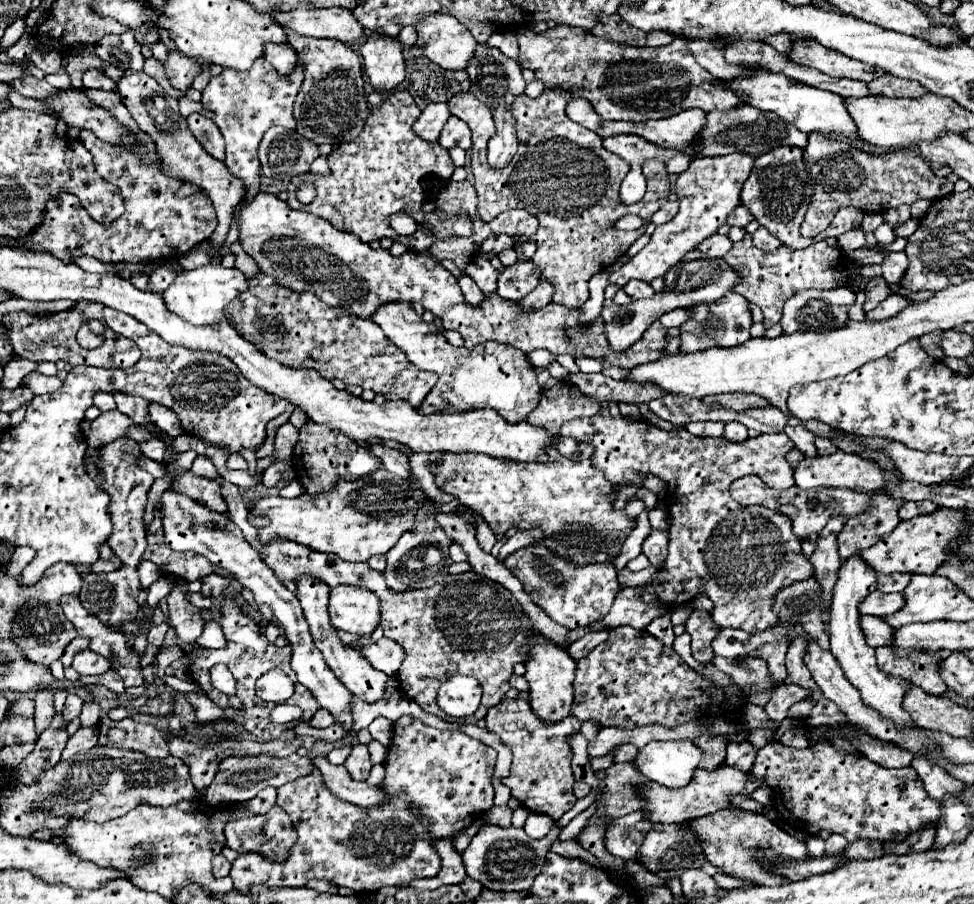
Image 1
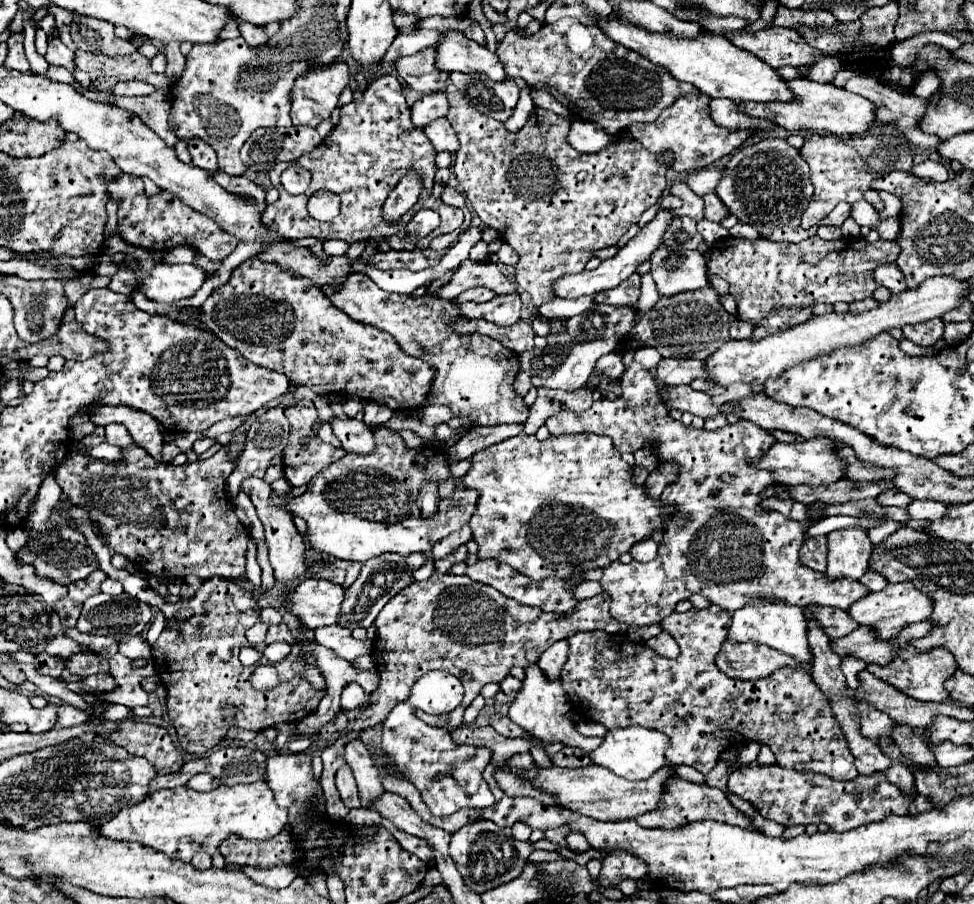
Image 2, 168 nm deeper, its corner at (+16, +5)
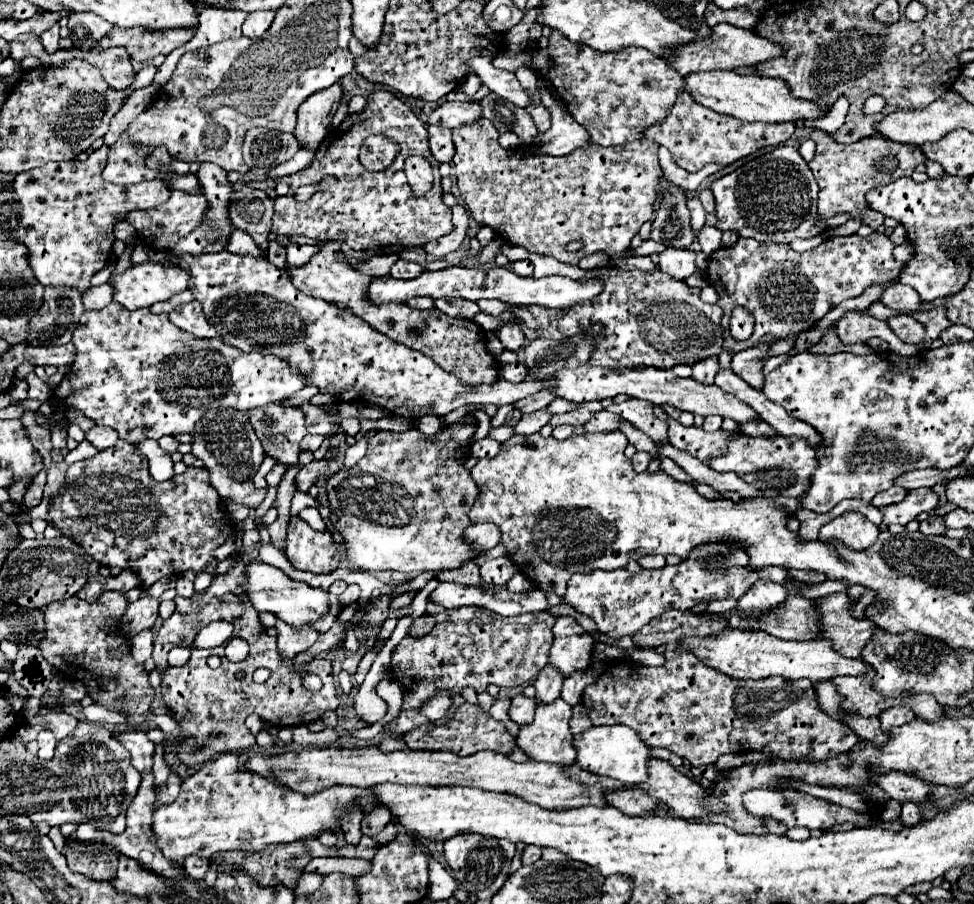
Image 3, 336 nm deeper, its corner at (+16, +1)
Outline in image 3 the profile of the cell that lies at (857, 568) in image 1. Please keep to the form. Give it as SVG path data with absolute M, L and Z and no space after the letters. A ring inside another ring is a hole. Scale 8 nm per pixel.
M852 512L852 514L840 514L832 518L832 522L822 526L820 540L828 542L830 538L836 538L854 550L864 550L876 542L878 534L880 530L876 524L872 524L866 516Z

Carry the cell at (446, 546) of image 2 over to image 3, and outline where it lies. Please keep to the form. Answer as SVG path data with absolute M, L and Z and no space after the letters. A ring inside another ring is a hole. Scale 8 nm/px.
M474 524L466 530L464 538L476 546L476 550L490 550L500 542L500 528L496 524Z

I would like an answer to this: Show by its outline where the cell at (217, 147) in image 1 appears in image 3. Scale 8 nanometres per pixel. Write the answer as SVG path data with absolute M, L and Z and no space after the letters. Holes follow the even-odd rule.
M204 162L200 172L198 172L200 188L204 196L208 198L208 214L206 214L206 226L214 226L222 232L224 240L222 244L228 242L234 226L228 218L228 202L232 202L232 186L226 180L226 172L220 170L220 166Z

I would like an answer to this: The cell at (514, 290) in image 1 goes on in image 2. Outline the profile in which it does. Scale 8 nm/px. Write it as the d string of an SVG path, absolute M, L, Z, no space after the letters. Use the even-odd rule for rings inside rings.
M470 288L470 290L466 290L466 292L462 292L458 298L456 298L456 302L468 302L468 300L472 300L472 302L488 302L488 300L492 300L492 298L496 298L498 294L494 294L494 290L488 290L488 288Z

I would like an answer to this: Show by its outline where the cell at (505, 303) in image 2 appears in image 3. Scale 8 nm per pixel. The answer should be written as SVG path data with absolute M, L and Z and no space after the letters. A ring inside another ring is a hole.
M504 324L500 330L496 330L504 348L506 350L512 350L512 352L518 352L522 346L524 346L524 334L520 330L518 324Z

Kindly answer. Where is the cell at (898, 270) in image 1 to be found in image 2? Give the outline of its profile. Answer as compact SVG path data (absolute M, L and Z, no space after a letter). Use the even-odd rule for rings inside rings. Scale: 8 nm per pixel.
M880 264L876 270L874 270L874 280L878 286L884 286L888 288L892 294L898 294L902 290L906 290L906 282L904 282L904 276L900 274L900 268L896 264Z

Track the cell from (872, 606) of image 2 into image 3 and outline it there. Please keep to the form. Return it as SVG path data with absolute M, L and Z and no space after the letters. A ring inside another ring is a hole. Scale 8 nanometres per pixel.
M844 592L828 594L828 598L812 600L820 610L820 638L826 638L836 646L838 654L846 658L860 658L860 650L872 638L876 624L870 618L856 620L850 616L850 600Z

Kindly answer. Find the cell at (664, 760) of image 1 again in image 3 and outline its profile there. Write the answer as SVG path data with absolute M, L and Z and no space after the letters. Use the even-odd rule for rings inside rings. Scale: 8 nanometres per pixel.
M622 724L592 726L592 728L584 730L582 734L576 734L572 738L572 746L576 748L576 762L592 774L600 774L600 776L620 780L626 786L640 784L648 778L646 766L648 766L650 750L648 750L646 742L642 742L640 736L628 726L622 726Z

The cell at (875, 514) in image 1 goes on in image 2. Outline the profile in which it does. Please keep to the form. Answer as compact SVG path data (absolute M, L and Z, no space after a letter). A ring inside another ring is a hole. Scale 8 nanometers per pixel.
M808 538L802 542L802 550L800 550L800 562L816 572L826 572L826 552L828 544L826 538Z

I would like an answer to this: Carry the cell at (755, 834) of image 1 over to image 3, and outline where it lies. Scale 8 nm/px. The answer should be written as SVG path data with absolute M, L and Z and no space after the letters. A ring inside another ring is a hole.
M658 758L648 760L646 782L640 782L640 786L632 786L632 788L624 788L624 790L604 790L604 794L606 794L606 802L610 806L616 806L618 810L622 810L628 816L640 816L640 818L654 816L654 808L658 804L670 806L674 810L676 818L702 818L710 810L720 812L720 800L716 796L706 794L706 790L696 780L684 776L670 762L658 760Z

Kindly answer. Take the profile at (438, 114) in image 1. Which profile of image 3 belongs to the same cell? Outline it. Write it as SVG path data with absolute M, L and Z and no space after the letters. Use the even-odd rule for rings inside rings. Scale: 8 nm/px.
M444 102L428 116L428 124L438 124L444 128L460 128L468 122L484 118L480 102Z

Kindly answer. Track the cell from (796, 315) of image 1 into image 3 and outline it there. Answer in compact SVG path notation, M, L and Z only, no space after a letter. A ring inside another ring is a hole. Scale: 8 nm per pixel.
M760 344L760 346L752 346L752 348L746 348L738 354L734 354L730 370L736 372L742 380L746 380L752 388L762 390L762 386L764 386L762 356L768 352L768 348L770 348L768 344Z

